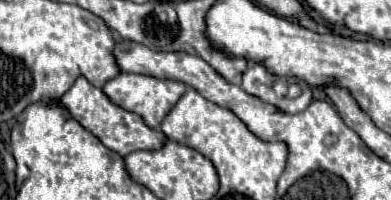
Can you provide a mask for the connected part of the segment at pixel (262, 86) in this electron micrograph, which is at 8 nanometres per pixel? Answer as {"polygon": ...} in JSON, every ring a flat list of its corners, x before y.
{"polygon":[[251,64,243,72,241,86,247,94,289,114,305,110,313,100,313,90,307,82,297,76,275,76,263,64]]}

